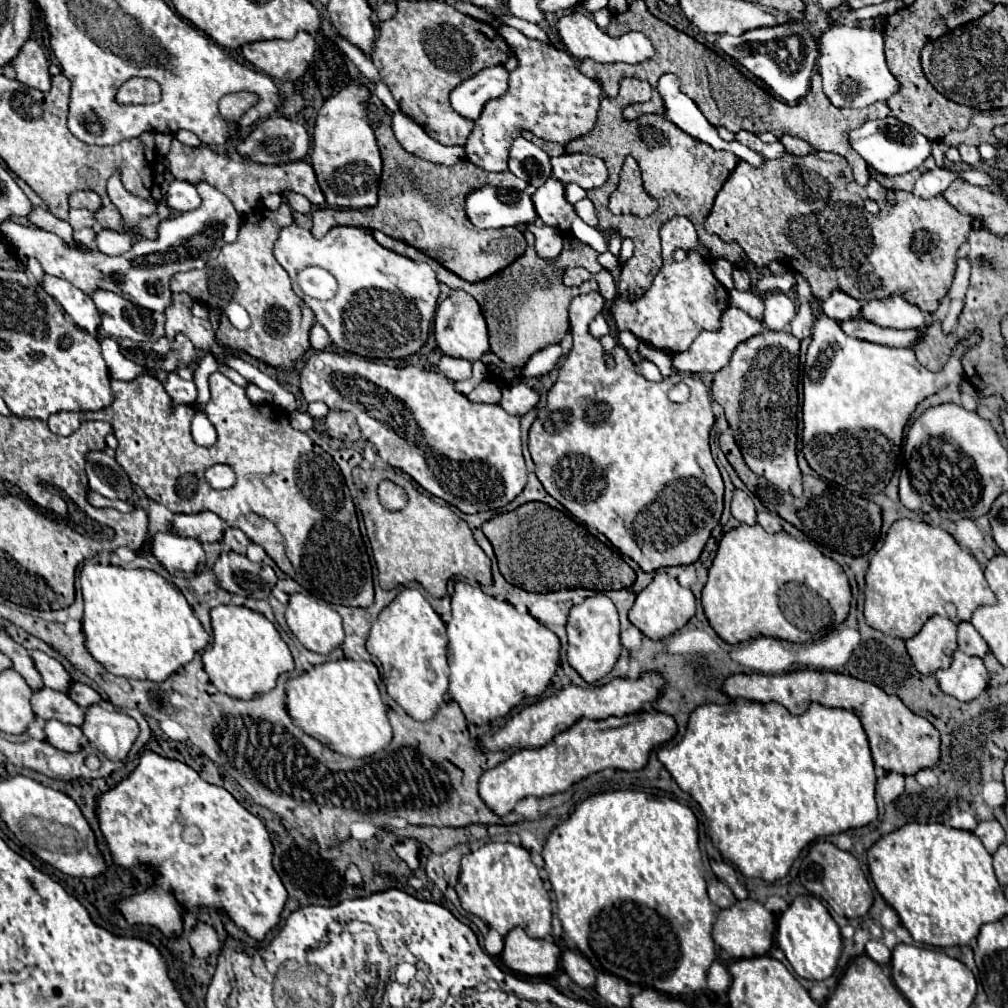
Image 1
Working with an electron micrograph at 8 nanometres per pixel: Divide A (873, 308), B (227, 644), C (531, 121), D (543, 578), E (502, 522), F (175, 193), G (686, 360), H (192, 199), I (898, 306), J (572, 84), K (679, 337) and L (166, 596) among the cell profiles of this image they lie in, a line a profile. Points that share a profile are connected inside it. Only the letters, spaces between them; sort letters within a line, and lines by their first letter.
A I
B
C J
D E
F H
G
K
L

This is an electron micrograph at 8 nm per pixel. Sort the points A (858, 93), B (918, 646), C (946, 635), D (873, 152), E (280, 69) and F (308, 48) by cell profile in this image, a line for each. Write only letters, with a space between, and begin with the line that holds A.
A
B C
D
E F

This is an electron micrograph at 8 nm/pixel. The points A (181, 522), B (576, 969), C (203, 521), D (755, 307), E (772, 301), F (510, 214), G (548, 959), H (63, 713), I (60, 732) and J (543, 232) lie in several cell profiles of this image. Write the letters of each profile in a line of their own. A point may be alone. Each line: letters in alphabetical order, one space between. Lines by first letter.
A C
B
D
E
F
G
H
I
J

